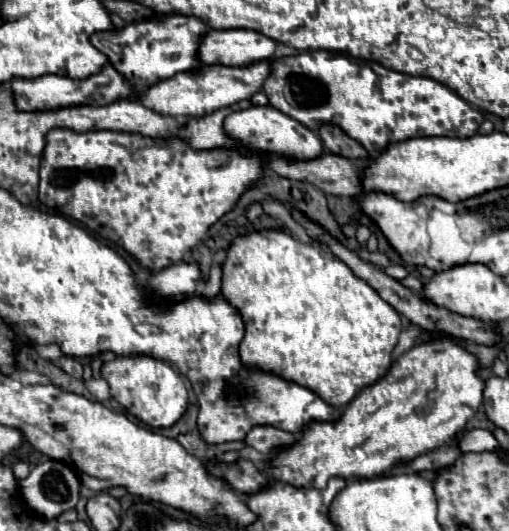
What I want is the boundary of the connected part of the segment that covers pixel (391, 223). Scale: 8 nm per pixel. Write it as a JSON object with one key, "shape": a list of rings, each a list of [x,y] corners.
{"shape":[[[369,191],[369,193],[361,193],[357,197],[357,203],[361,207],[361,211],[373,219],[373,223],[381,229],[381,233],[385,235],[385,239],[389,241],[389,245],[393,245],[397,249],[397,253],[401,257],[405,257],[407,263],[411,265],[425,265],[433,271],[441,269],[441,261],[433,259],[429,255],[429,235],[427,235],[427,217],[429,217],[429,207],[427,205],[419,205],[419,201],[411,201],[411,203],[403,203],[393,195],[387,193],[379,193],[379,191]]]}

